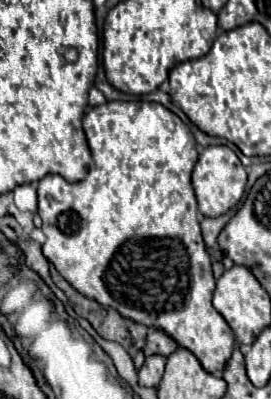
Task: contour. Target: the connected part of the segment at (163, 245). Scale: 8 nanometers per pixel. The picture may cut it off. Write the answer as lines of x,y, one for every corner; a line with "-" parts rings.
139,100
105,102
89,108
83,130
95,162
87,178
71,184
61,176
47,174
39,180
39,216
47,236
43,254
77,292
117,308
125,318
169,332
179,346
197,356
207,372
223,372
235,348
235,336
211,304
215,278
201,238
197,198
191,186
191,172
197,162
197,142
191,128
165,106

